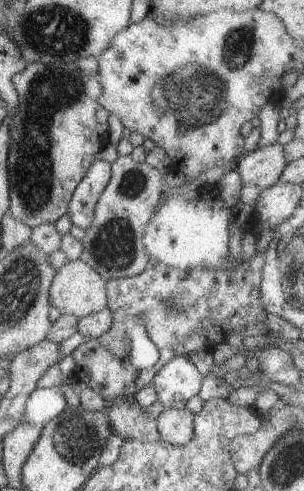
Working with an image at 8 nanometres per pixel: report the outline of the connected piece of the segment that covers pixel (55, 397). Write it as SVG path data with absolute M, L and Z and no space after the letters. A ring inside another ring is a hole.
M59 386L34 390L25 405L25 423L42 428L66 408L66 397Z

